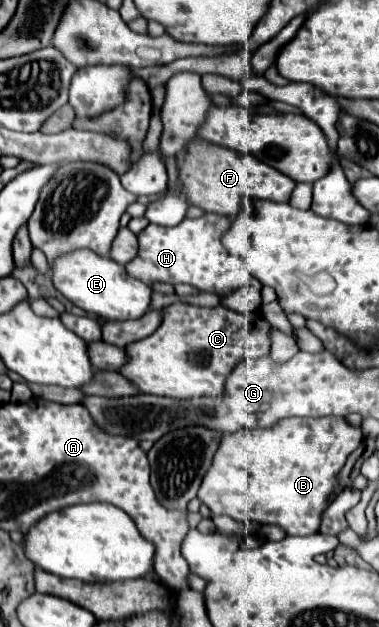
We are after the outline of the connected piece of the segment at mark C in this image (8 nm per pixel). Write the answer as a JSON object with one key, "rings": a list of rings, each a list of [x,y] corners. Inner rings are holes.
{"rings":[[[175,302],[163,308],[161,324],[159,328],[137,342],[127,344],[127,354],[131,360],[127,360],[127,368],[123,368],[123,376],[139,388],[143,394],[155,394],[155,396],[171,396],[171,398],[193,398],[193,396],[217,396],[223,392],[223,384],[227,374],[243,360],[243,358],[259,358],[269,354],[269,322],[261,318],[259,314],[245,316],[239,312],[233,312],[223,306],[215,308],[201,308],[191,306],[183,302]]]}

